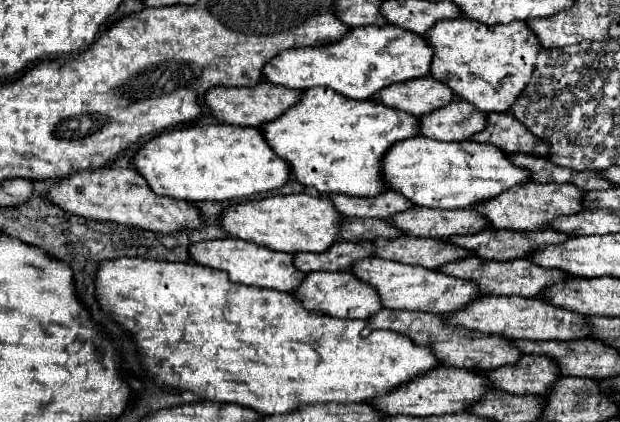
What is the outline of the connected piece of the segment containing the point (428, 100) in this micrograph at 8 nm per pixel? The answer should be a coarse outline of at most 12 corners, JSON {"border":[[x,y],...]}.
{"border":[[434,77],[398,83],[374,95],[422,117],[456,95]]}

